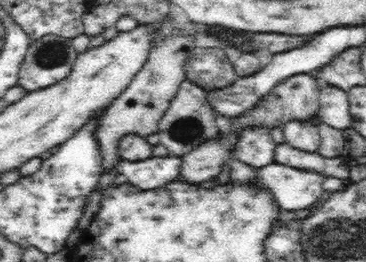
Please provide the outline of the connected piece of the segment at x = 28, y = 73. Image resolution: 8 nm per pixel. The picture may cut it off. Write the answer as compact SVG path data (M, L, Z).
M46 34L31 40L18 72L18 85L28 92L53 86L70 73L69 65L78 54L68 38Z

